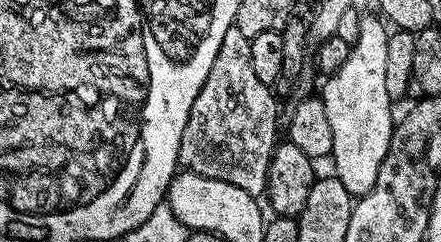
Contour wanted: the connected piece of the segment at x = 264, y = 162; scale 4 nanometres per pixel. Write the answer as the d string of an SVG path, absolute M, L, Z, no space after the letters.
M234 23L227 35L223 35L219 55L215 55L215 63L211 63L211 71L207 71L207 79L199 95L195 95L195 103L191 103L191 115L187 119L187 127L183 127L183 139L179 143L180 164L188 172L231 183L247 191L247 195L260 198L265 193L273 147L279 140L276 99L274 90L255 76L255 67L251 63L251 38L243 35Z

